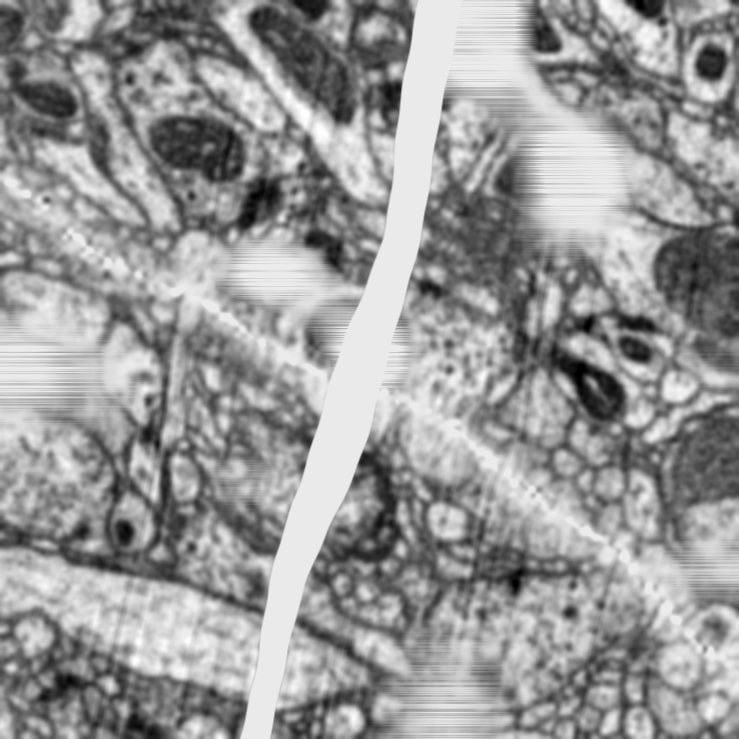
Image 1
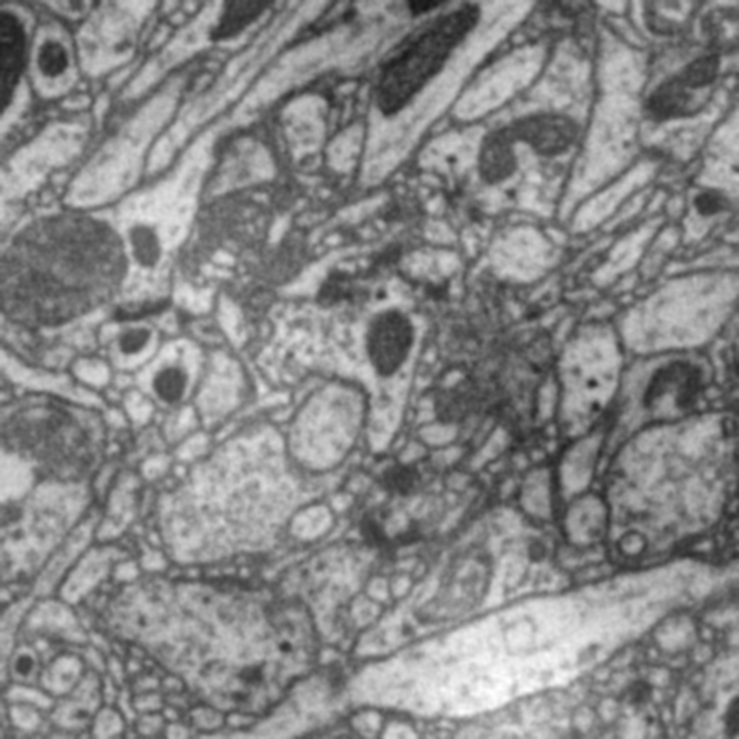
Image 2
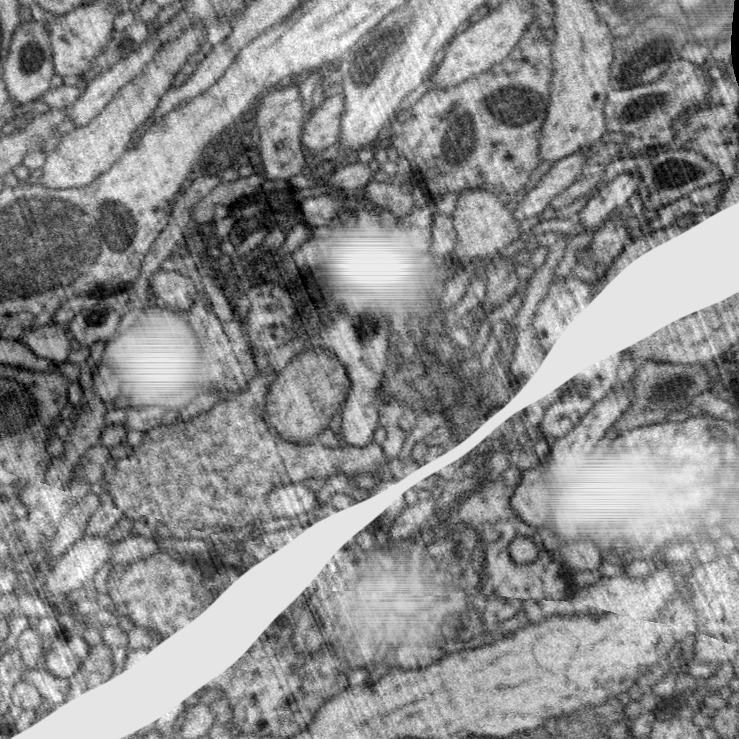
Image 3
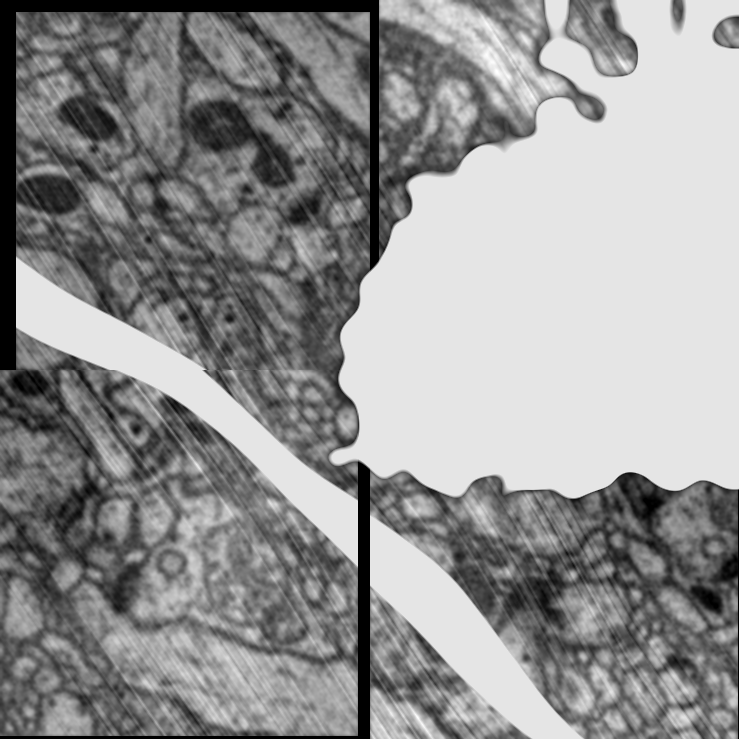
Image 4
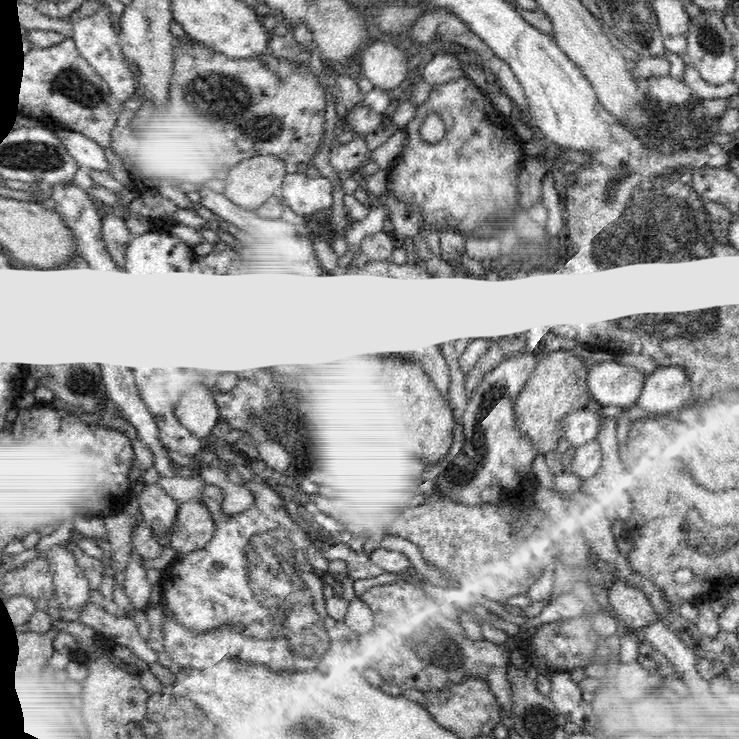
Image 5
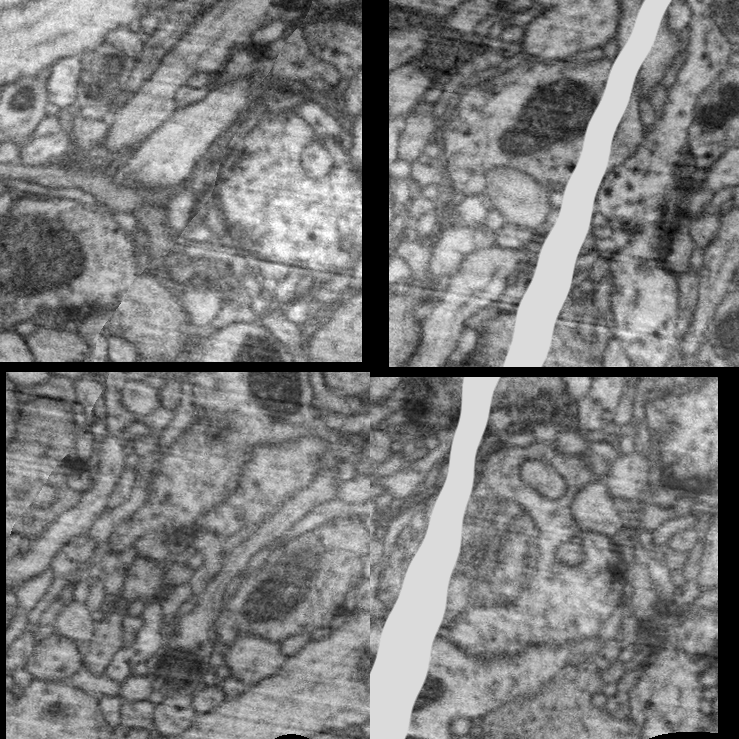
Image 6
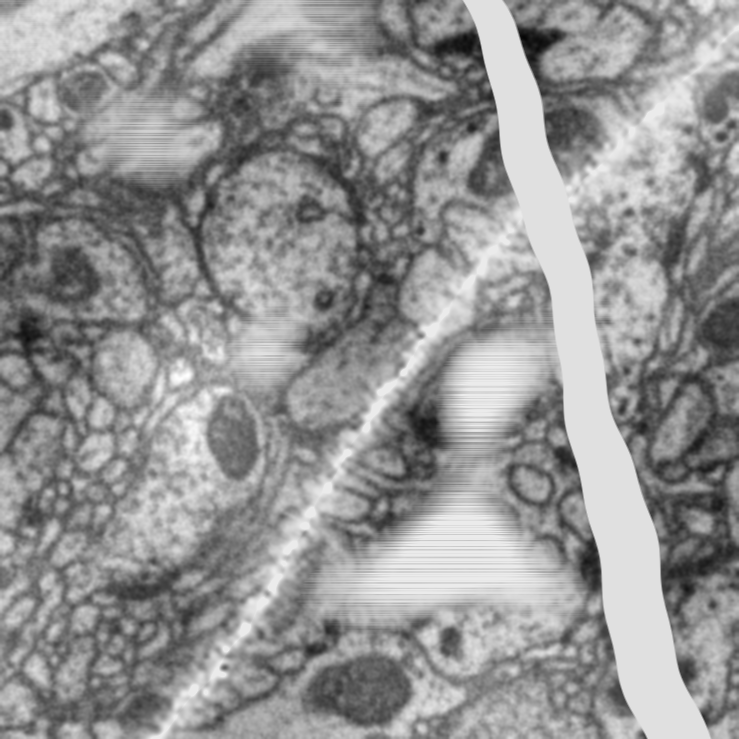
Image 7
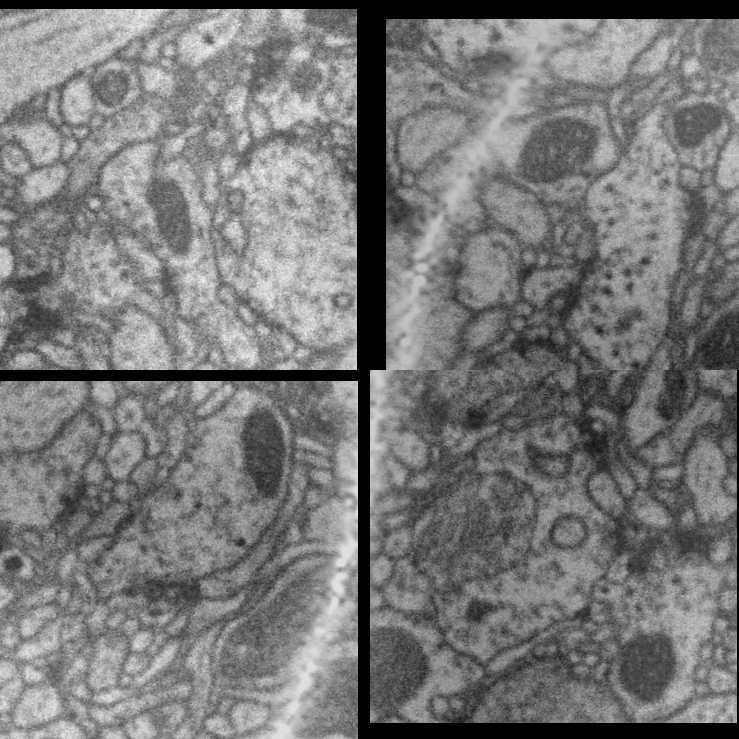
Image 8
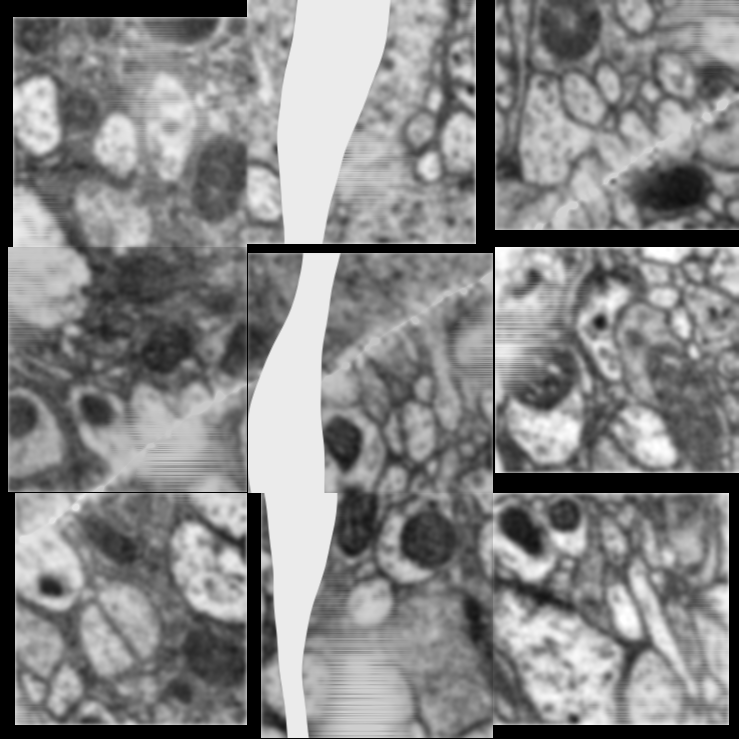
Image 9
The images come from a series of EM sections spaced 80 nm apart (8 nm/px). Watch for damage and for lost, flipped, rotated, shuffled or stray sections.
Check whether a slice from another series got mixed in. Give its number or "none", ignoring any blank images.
9

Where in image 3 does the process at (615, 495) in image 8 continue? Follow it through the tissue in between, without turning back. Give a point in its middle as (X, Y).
(534, 500)

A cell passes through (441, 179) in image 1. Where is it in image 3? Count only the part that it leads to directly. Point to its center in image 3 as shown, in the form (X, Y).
(324, 129)

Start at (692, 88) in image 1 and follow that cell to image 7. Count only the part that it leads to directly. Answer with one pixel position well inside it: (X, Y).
(3, 131)

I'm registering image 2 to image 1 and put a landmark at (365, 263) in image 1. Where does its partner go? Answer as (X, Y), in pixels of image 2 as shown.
(363, 261)

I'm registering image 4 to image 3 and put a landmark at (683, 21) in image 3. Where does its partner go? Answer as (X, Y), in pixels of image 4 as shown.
(54, 33)

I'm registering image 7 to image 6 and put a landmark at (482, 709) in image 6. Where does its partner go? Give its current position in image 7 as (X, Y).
(441, 709)

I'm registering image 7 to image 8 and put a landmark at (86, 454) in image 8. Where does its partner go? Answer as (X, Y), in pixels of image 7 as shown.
(52, 456)

